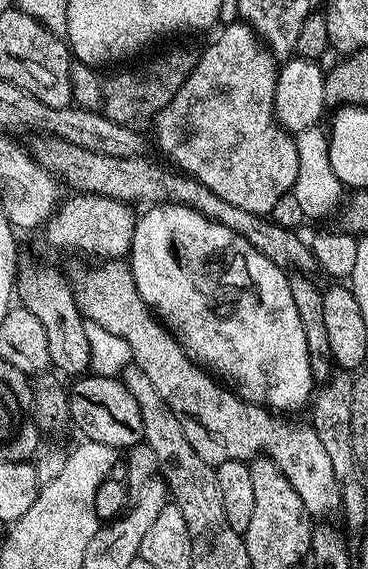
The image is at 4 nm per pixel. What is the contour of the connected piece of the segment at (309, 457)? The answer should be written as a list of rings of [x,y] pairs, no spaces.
[[[107,259],[102,263],[95,263],[92,269],[79,273],[73,277],[73,290],[77,307],[83,312],[86,320],[101,323],[105,331],[113,331],[113,335],[121,335],[125,343],[129,343],[129,351],[134,364],[145,371],[145,376],[153,382],[153,388],[161,394],[161,399],[169,403],[169,407],[181,419],[181,427],[185,430],[185,439],[193,446],[193,451],[205,459],[210,465],[220,465],[226,461],[245,461],[262,455],[270,457],[271,462],[279,468],[293,483],[293,491],[301,495],[301,503],[305,503],[308,513],[315,519],[327,519],[330,513],[340,512],[343,500],[339,494],[339,486],[333,475],[333,462],[330,461],[321,439],[317,439],[317,431],[309,423],[298,425],[295,421],[282,421],[282,416],[276,415],[270,408],[253,401],[245,401],[230,388],[224,387],[215,380],[202,366],[195,364],[187,356],[179,338],[174,332],[152,313],[145,299],[137,291],[137,285],[131,274],[131,266],[123,259]]]

